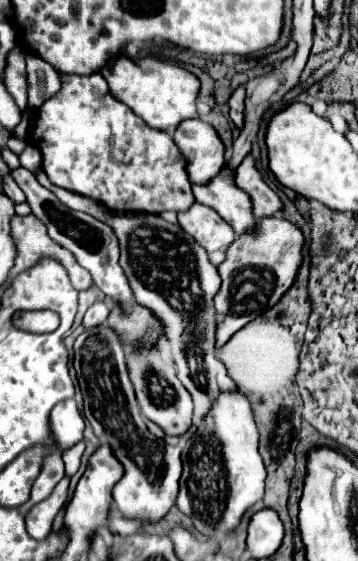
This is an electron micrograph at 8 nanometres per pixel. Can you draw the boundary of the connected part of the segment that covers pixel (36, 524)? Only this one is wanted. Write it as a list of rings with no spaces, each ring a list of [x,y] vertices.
[[[64,477],[64,479],[60,481],[60,485],[52,491],[52,495],[50,495],[48,499],[44,499],[44,503],[32,507],[32,511],[28,513],[28,517],[26,517],[26,527],[28,527],[30,537],[34,537],[36,541],[42,541],[42,539],[46,539],[46,537],[50,535],[54,517],[58,515],[58,511],[60,511],[62,505],[66,503],[68,483],[70,483],[70,479]]]

